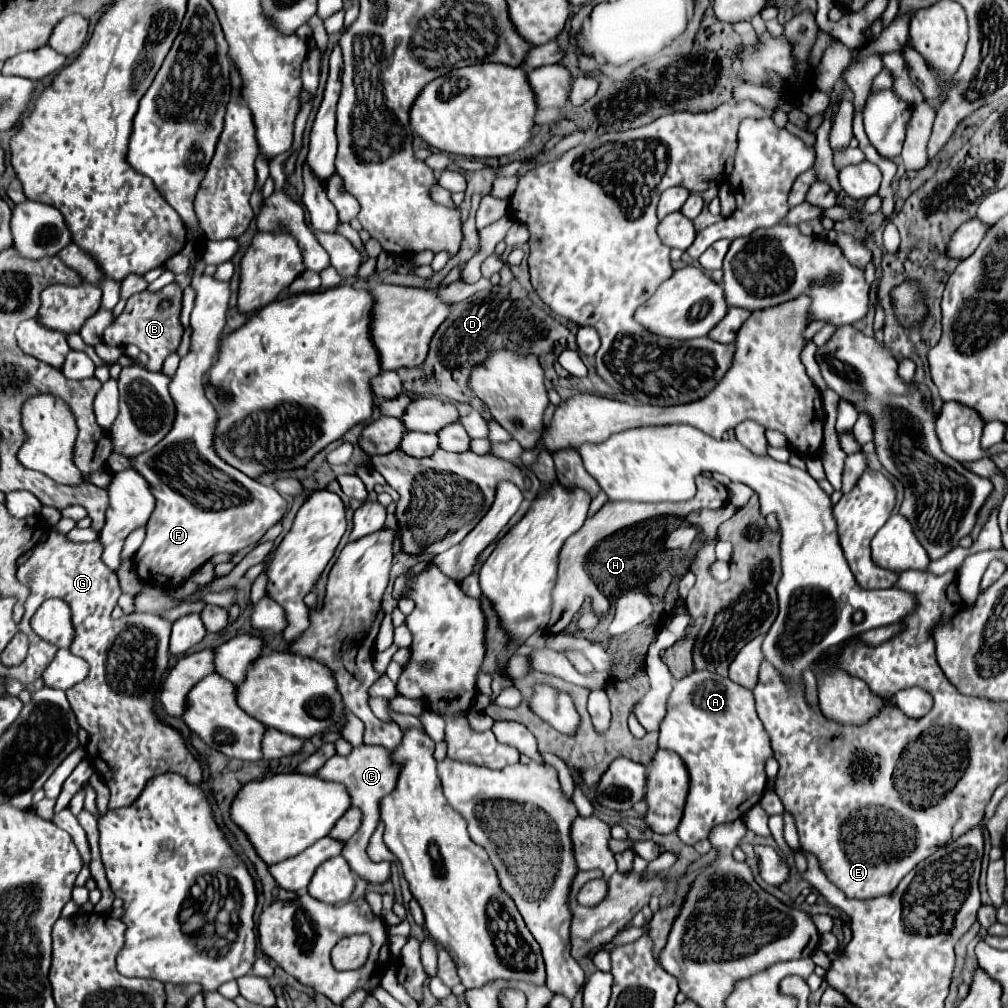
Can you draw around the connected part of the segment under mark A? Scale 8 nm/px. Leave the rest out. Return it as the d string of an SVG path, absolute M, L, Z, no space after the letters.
M692 671L676 681L658 745L678 753L690 773L686 809L676 831L686 845L706 839L714 825L744 817L766 791L764 765L774 757L770 737L756 713L752 691L728 677Z

